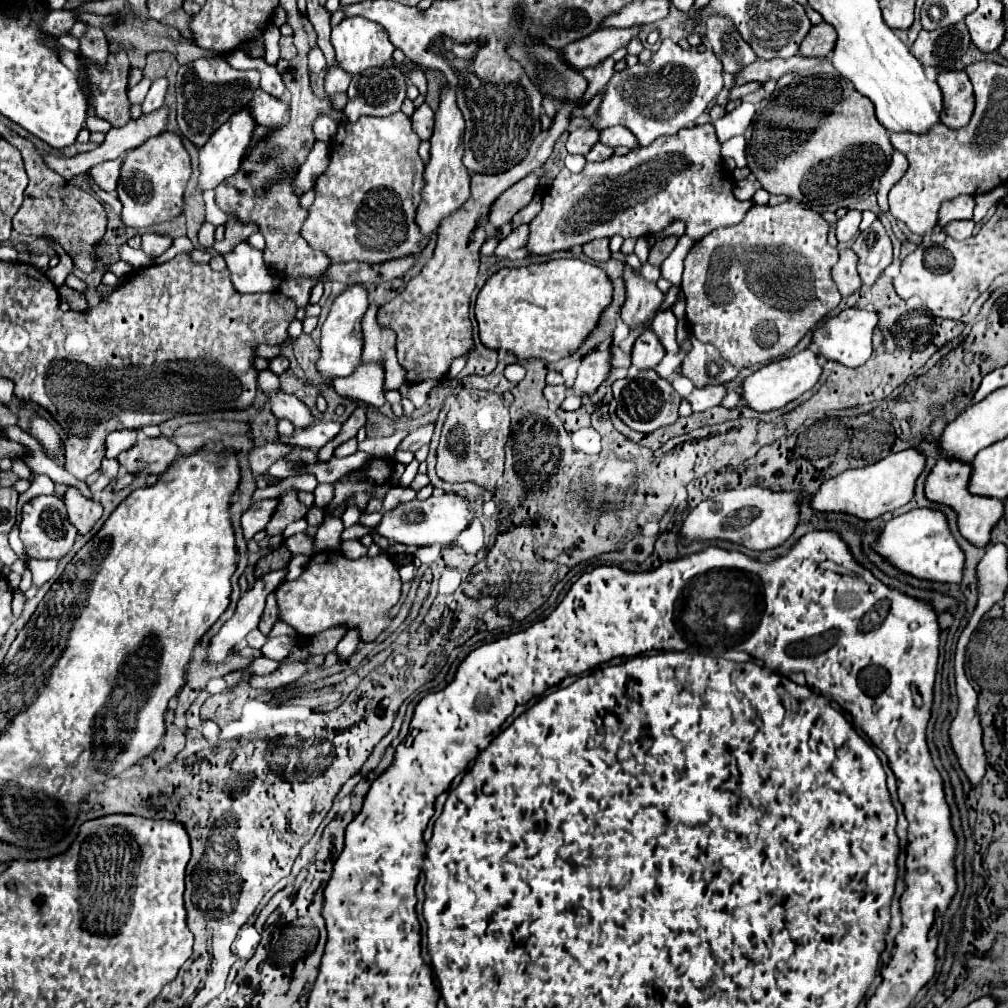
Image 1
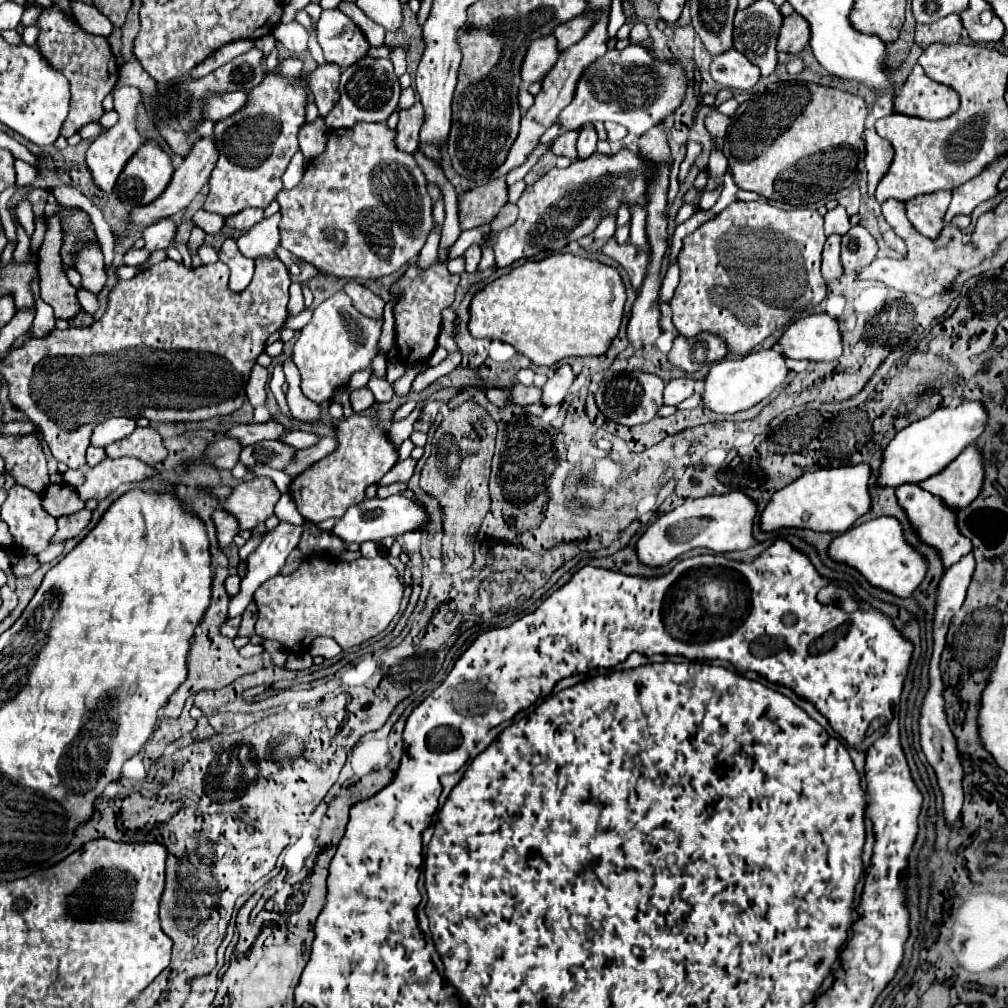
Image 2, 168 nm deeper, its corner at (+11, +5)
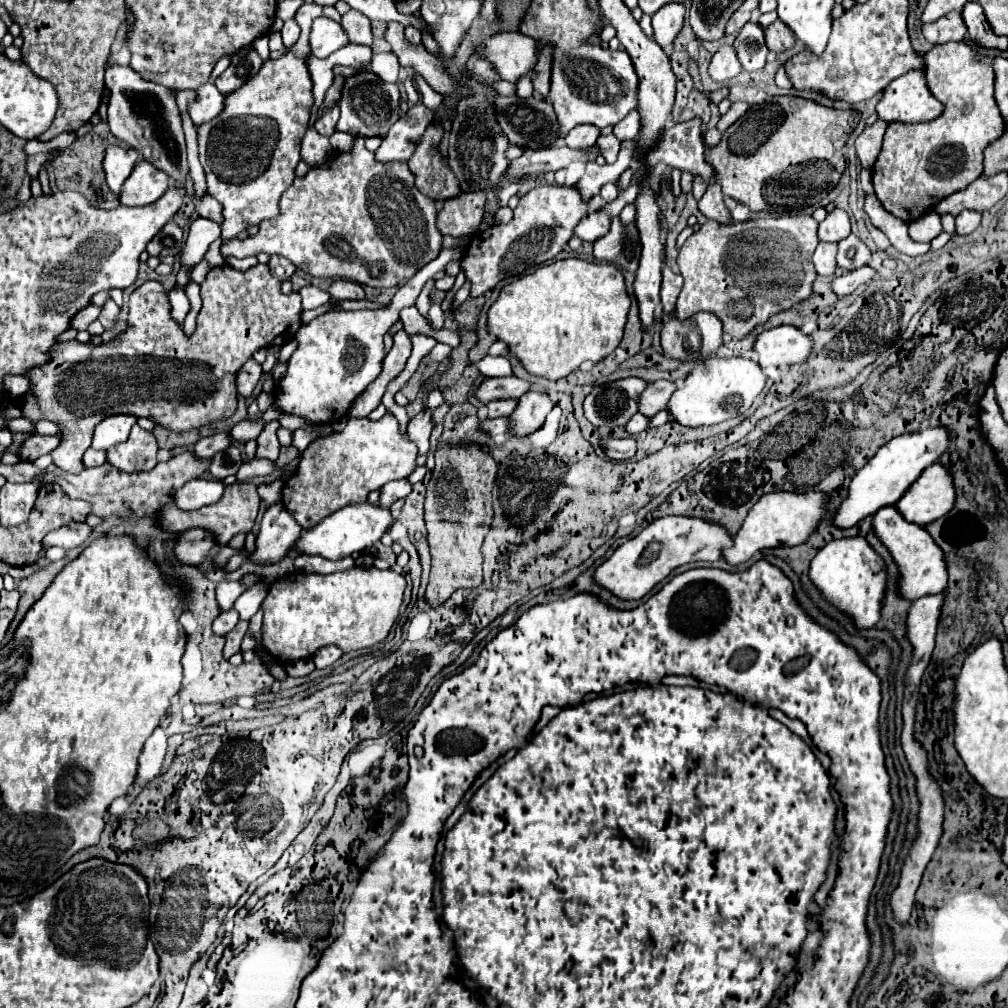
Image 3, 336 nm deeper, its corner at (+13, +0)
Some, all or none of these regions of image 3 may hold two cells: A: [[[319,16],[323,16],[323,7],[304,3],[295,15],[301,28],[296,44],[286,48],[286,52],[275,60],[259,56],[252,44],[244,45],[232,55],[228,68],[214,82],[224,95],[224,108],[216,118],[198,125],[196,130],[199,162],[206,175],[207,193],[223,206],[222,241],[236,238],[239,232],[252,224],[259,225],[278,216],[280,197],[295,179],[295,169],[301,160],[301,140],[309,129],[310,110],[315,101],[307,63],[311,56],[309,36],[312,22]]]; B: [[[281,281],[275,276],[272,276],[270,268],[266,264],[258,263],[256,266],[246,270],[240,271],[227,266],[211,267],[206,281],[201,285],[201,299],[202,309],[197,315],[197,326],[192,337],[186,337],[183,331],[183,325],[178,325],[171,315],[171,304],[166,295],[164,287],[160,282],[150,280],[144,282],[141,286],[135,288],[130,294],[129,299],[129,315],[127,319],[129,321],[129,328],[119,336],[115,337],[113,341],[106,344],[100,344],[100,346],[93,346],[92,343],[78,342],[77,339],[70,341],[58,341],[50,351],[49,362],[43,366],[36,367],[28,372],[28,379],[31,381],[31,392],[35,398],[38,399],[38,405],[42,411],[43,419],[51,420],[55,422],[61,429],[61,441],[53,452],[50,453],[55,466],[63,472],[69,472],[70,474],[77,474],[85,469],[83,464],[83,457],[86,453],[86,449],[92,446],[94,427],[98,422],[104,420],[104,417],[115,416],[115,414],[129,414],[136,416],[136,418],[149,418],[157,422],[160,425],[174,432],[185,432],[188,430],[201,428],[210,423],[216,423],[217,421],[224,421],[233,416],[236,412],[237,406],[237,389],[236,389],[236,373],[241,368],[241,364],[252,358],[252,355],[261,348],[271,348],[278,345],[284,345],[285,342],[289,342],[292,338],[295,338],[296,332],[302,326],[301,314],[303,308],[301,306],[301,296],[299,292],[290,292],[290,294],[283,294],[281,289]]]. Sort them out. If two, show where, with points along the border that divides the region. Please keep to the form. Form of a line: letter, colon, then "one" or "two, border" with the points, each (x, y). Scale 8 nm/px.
A: two, border (265, 58), (250, 79), (234, 91), (229, 91), (224, 95)
B: one

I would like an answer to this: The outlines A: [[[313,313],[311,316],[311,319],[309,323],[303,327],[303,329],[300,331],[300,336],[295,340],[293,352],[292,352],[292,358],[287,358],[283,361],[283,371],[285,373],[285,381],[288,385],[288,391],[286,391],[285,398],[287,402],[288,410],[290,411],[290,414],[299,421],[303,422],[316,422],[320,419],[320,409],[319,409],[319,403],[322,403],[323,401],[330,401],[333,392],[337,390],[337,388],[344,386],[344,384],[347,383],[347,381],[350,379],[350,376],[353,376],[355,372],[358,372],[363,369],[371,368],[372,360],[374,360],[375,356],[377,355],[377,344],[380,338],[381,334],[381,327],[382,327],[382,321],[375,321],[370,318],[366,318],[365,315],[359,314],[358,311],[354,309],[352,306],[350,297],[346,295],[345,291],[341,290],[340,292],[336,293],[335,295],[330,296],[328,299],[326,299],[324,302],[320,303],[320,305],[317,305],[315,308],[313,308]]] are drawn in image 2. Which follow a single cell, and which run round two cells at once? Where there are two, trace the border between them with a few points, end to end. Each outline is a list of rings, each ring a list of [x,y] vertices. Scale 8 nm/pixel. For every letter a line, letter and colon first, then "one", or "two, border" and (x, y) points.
A: two, border (291, 359), (300, 376), (301, 392), (318, 404)

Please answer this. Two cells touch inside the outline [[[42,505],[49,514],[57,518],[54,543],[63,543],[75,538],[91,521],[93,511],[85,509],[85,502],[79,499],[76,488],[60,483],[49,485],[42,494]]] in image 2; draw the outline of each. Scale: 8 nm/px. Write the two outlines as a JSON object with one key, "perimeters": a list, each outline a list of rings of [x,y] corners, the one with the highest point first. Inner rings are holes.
{"perimeters":[[[[64,482],[49,485],[42,496],[42,505],[55,518],[85,509],[85,502],[79,499],[76,488],[66,485]]],[[[81,509],[72,514],[62,515],[57,518],[57,530],[54,535],[54,543],[63,543],[67,539],[75,538],[91,521],[93,511]]]]}

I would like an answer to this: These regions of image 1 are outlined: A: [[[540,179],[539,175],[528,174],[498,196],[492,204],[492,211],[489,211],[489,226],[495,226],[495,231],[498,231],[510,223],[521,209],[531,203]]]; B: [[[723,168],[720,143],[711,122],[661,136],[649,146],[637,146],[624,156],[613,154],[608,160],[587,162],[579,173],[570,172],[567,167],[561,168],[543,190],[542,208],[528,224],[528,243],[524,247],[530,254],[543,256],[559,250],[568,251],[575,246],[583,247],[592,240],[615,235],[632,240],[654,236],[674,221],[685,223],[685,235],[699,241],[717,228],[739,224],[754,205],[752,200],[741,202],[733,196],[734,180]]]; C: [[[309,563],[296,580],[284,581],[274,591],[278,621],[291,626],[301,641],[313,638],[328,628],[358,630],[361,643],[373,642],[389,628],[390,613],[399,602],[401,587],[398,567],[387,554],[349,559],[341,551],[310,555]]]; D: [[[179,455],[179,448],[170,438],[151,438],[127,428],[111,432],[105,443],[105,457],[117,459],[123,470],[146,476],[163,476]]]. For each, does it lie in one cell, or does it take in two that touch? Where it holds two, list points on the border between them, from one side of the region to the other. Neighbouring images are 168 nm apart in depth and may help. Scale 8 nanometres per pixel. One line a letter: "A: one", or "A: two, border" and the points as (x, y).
A: one
B: one
C: one
D: two, border (141, 434), (130, 447), (124, 449), (116, 458)

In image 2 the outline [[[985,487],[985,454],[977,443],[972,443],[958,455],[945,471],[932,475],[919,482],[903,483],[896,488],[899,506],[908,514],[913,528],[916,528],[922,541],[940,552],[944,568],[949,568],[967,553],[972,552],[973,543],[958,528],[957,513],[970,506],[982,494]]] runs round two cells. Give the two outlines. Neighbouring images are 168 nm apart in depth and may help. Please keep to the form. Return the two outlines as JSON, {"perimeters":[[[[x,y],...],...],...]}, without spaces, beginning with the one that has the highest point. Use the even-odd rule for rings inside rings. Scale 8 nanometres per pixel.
{"perimeters":[[[[972,443],[958,455],[945,471],[920,482],[925,491],[937,495],[946,505],[959,510],[982,494],[985,487],[985,454],[977,443]]],[[[919,482],[903,483],[895,491],[899,506],[908,514],[913,528],[916,528],[922,541],[940,552],[944,568],[949,568],[960,561],[963,555],[972,552],[972,540],[965,537],[958,528],[957,513],[960,511],[959,509],[946,505],[937,495],[931,495],[929,491],[925,491]]]]}

